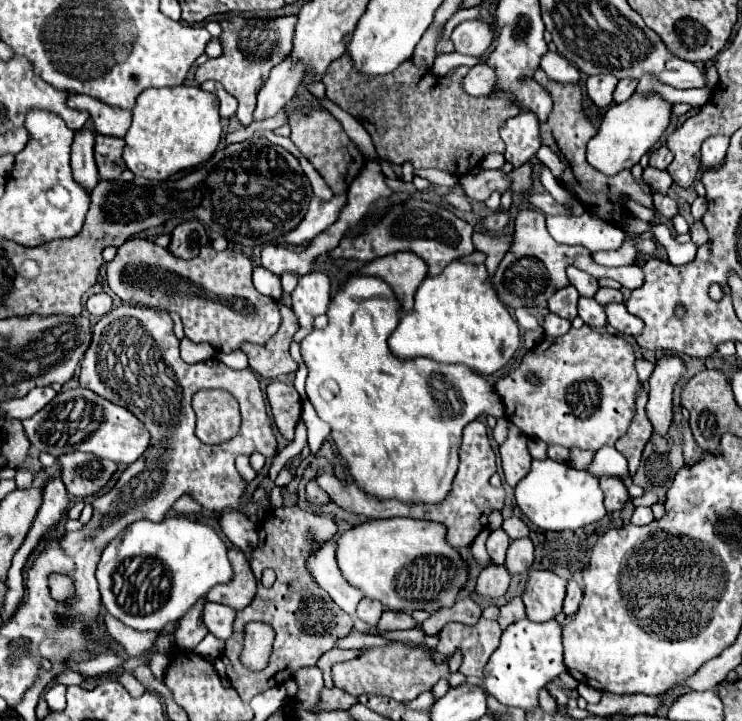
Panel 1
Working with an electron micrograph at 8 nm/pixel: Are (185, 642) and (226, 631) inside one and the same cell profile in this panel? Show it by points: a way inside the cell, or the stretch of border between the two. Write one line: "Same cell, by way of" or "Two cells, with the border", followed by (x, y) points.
Two cells, with the border (207, 602), (206, 606), (204, 607), (203, 620), (209, 632)

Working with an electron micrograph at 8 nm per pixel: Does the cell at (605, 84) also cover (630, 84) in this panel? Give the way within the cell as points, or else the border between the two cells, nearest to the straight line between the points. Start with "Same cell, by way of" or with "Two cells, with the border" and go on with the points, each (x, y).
Two cells, with the border (613, 103), (613, 94), (616, 90), (619, 80)

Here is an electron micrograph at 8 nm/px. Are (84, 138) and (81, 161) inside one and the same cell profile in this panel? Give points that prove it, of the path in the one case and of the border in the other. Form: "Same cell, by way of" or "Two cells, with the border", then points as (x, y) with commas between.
Same cell, by way of (78, 149)

